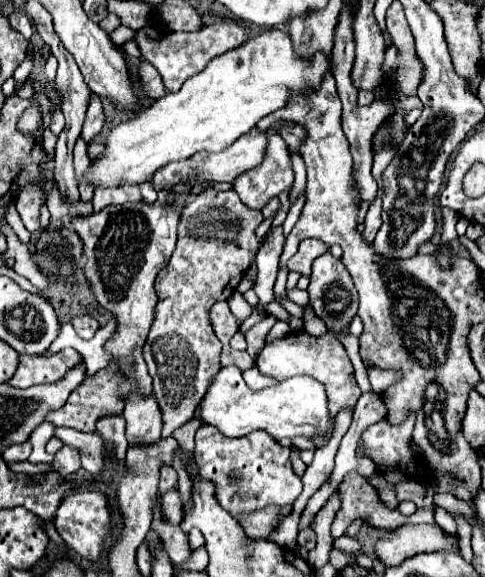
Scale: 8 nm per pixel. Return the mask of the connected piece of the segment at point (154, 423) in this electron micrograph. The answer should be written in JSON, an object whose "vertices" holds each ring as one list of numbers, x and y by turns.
{"vertices":[[131,395,125,405,123,417,127,421,125,435,129,445,153,445,159,441,161,411,155,401,155,395]]}

